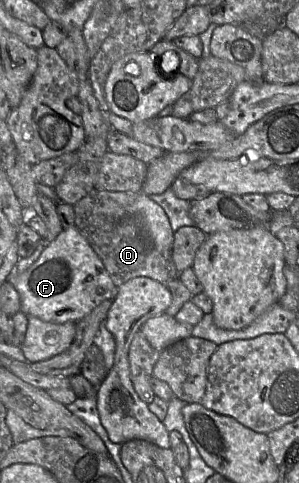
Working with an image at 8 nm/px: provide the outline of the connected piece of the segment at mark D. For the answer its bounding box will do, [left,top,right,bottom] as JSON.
[73,188,179,287]

